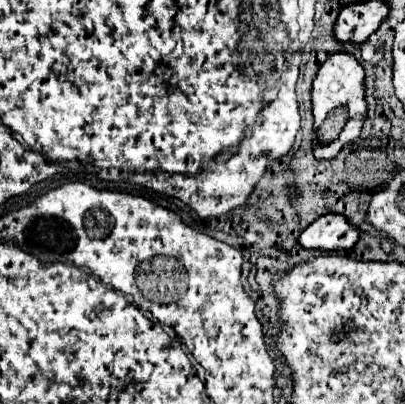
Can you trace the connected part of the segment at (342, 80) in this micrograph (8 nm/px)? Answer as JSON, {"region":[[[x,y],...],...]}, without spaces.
{"region":[[[336,52],[332,54],[318,70],[318,76],[314,80],[314,86],[312,86],[312,104],[314,104],[314,130],[324,122],[326,114],[330,110],[334,110],[336,106],[344,104],[348,106],[348,122],[340,134],[338,140],[330,142],[330,144],[318,144],[314,146],[314,156],[316,158],[334,158],[348,142],[352,142],[354,138],[360,136],[362,132],[362,126],[366,122],[366,116],[368,116],[368,104],[366,104],[366,88],[364,88],[364,78],[366,78],[366,72],[364,72],[364,66],[356,60],[356,56],[348,54],[348,52]]]}

